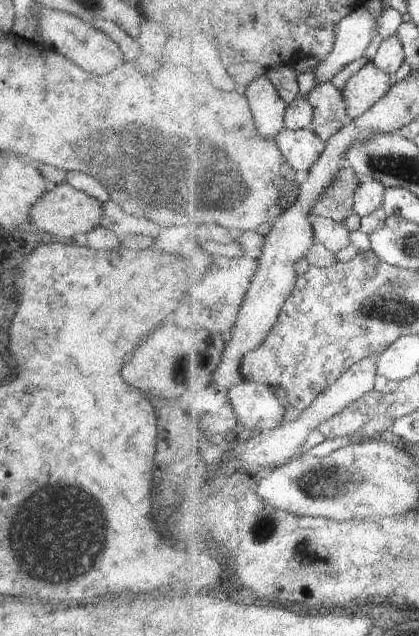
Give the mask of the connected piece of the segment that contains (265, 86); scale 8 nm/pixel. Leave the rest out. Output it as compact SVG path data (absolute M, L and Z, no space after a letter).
M262 76L254 84L250 84L248 98L254 110L259 132L267 139L275 140L286 128L285 118L289 104L278 92L270 76Z

